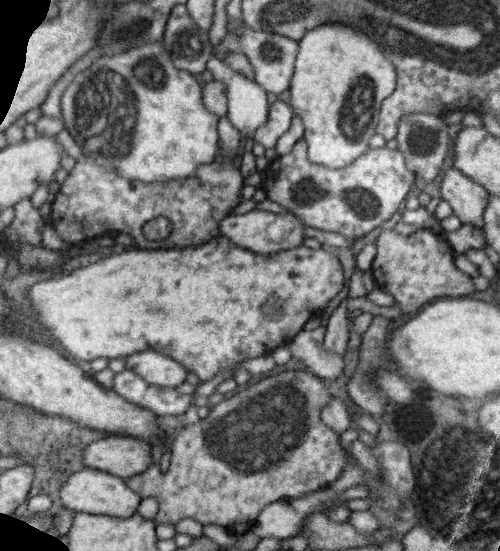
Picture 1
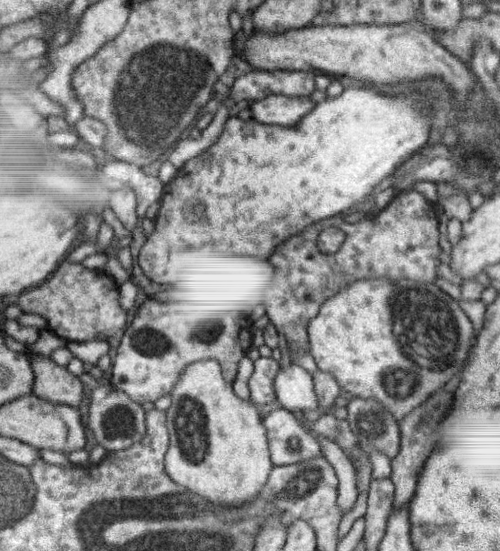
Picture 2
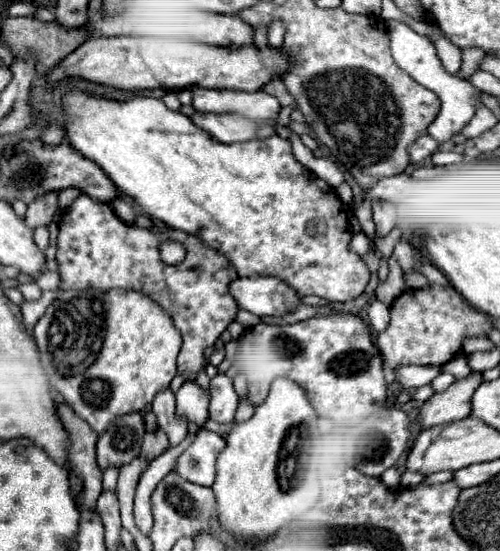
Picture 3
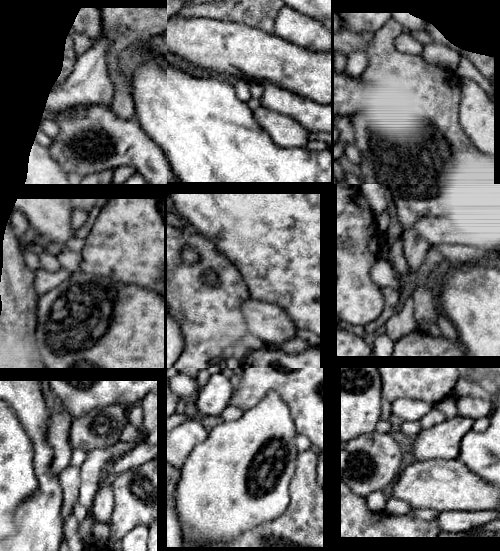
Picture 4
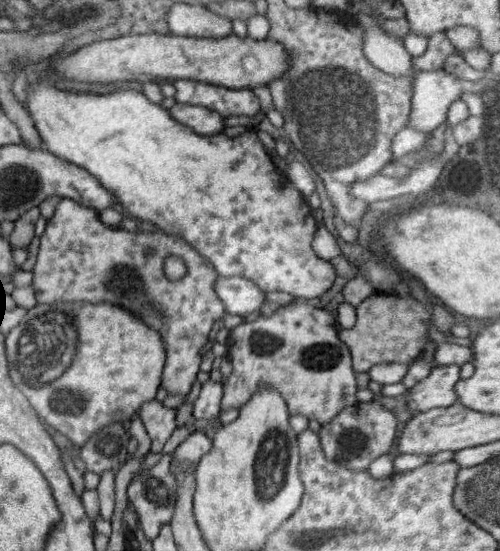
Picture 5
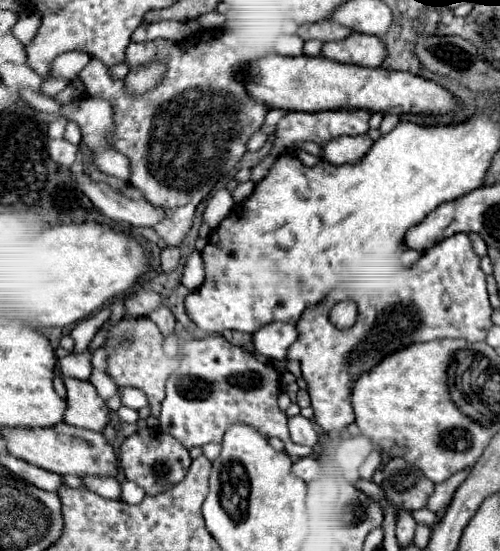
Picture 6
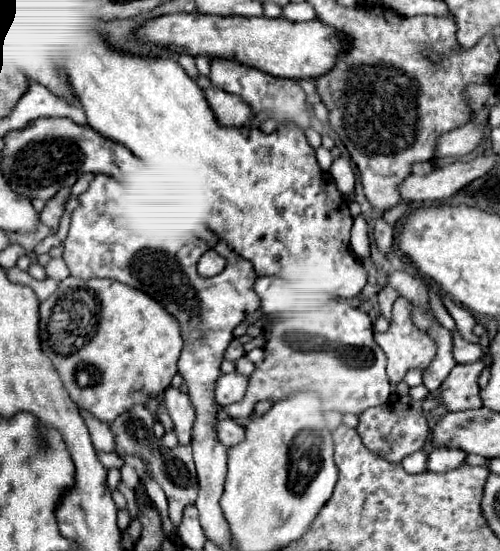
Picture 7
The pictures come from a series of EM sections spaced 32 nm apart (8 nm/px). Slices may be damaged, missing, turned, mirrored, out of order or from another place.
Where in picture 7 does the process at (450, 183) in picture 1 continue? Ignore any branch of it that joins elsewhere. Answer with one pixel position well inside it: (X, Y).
(460, 393)

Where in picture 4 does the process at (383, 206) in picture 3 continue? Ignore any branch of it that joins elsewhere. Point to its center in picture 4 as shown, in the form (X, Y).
(422, 168)

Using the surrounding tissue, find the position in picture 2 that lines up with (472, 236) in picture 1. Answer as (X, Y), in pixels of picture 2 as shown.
(37, 352)

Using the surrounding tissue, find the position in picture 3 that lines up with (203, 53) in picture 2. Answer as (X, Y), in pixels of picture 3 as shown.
(308, 74)

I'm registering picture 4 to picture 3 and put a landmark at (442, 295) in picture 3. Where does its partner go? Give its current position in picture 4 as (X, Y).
(447, 342)

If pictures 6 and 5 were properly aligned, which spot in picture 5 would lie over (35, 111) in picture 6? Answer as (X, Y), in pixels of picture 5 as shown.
(498, 90)

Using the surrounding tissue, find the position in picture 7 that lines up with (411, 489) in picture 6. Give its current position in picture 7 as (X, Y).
(126, 434)

